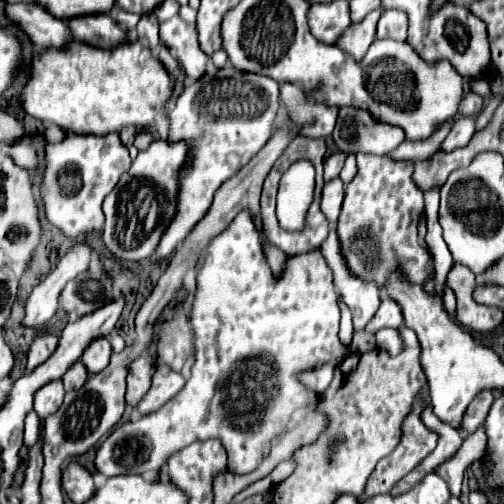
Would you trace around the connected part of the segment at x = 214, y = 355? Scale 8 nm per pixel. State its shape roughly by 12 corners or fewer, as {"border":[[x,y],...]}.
{"border":[[249,211],[211,241],[195,363],[97,451],[155,473],[211,437],[231,473],[349,355],[321,251],[275,277]]}

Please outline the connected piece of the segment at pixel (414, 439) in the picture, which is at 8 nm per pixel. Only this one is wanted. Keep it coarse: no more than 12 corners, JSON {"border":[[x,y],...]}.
{"border":[[413,411],[401,443],[383,457],[359,501],[389,493],[435,447],[437,433]]}

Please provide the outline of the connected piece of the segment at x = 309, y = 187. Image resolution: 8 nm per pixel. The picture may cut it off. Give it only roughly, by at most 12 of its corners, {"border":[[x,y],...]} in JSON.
{"border":[[299,161],[279,183],[283,229],[301,231],[315,191],[315,169]]}

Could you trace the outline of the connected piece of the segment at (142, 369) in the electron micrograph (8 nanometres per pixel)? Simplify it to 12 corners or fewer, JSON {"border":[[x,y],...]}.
{"border":[[147,353],[129,367],[127,403],[137,407],[151,387],[155,359]]}

